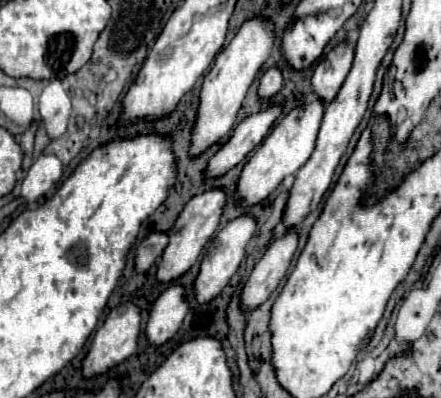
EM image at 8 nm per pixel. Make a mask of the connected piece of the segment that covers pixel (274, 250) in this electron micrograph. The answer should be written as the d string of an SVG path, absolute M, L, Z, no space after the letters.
M295 228L287 230L267 248L267 252L255 264L251 276L247 278L243 286L243 302L247 302L243 310L255 310L255 306L261 306L271 296L271 292L283 280L295 250L297 250L297 230Z

